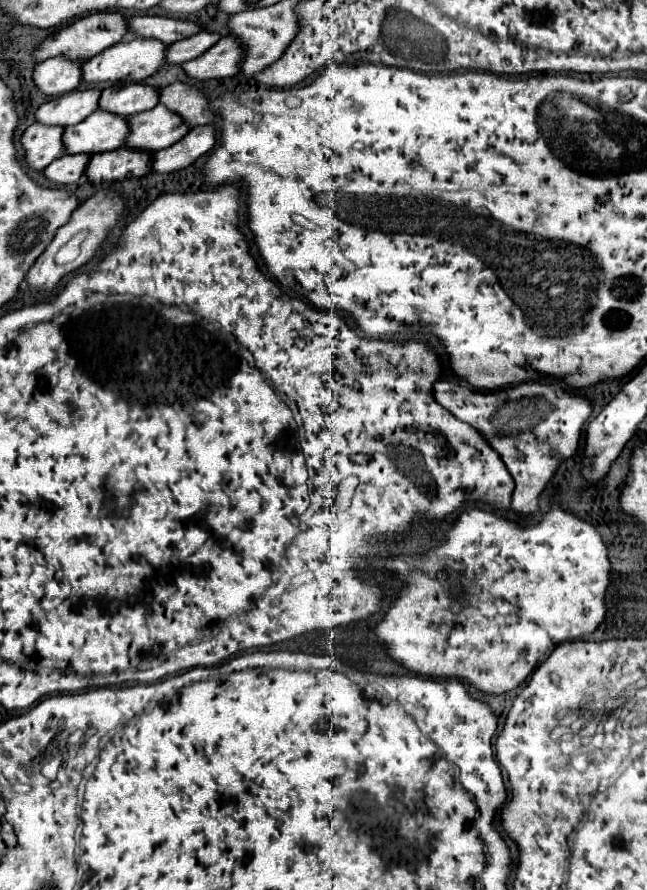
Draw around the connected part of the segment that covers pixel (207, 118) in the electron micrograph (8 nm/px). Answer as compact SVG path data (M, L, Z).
M174 82L166 88L160 88L158 94L160 94L160 104L166 106L168 110L176 112L178 116L182 116L182 120L188 124L188 128L210 124L214 118L210 100L192 86Z

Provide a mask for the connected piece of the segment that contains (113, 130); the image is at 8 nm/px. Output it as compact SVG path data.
M96 110L80 124L66 126L62 142L66 154L98 154L118 150L128 134L126 118Z

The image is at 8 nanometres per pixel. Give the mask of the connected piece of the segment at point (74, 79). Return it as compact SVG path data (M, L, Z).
M64 56L50 58L34 68L34 84L46 96L62 96L78 88L82 76L80 68L82 62L70 62Z

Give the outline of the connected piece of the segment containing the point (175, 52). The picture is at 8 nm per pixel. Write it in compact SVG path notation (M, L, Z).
M198 32L192 38L178 40L166 48L166 62L168 64L184 64L188 60L198 58L202 52L206 52L210 46L214 46L220 40L218 34L210 32Z

